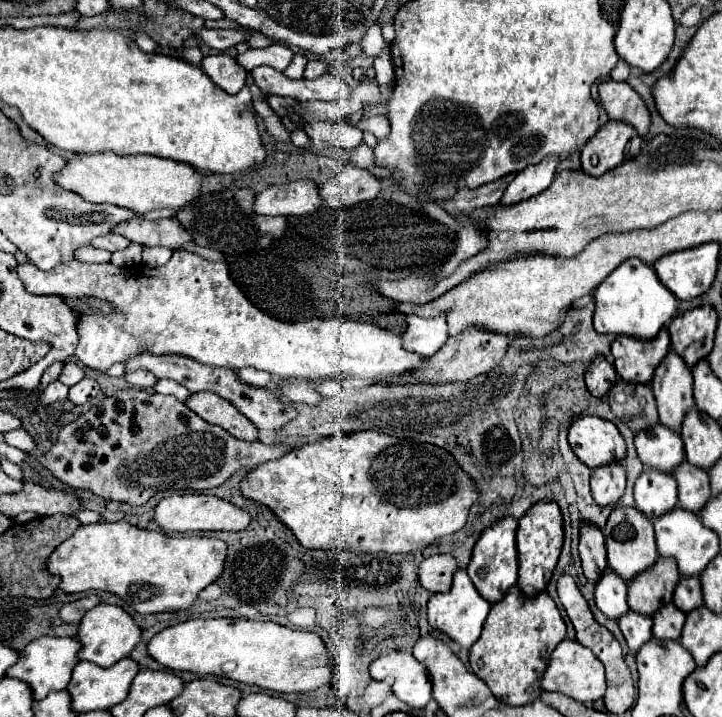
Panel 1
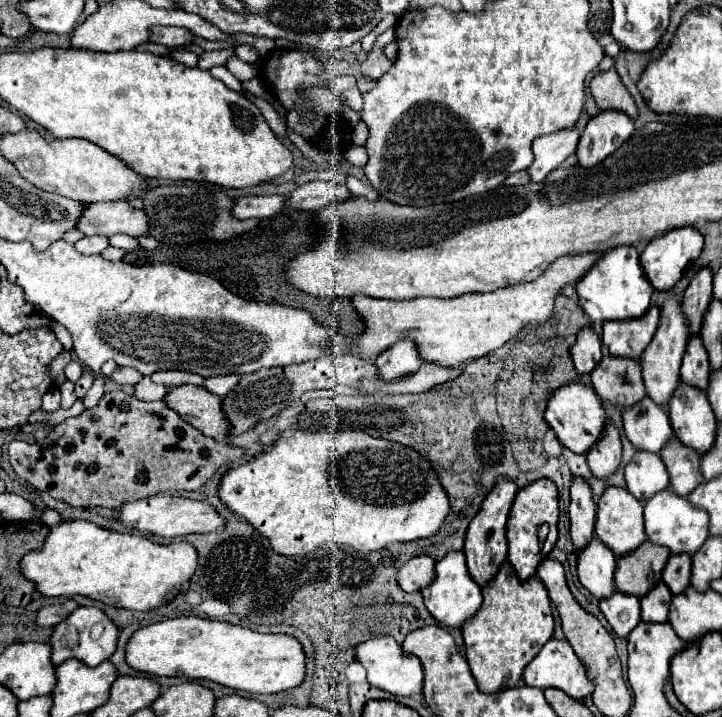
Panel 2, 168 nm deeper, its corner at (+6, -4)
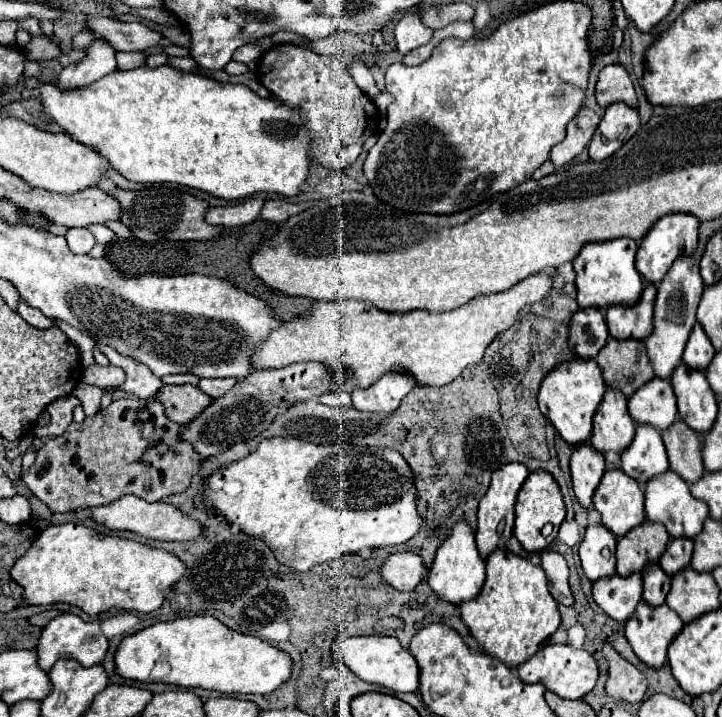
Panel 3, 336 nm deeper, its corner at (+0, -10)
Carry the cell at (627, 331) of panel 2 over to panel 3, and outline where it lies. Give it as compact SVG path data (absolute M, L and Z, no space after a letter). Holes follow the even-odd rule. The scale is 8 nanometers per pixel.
M647 283L635 307L607 307L605 319L611 337L615 339L645 339L651 333L653 303L657 287Z

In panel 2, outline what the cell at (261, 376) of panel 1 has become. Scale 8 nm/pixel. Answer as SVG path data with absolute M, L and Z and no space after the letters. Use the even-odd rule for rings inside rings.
M217 375L217 377L209 377L205 381L205 389L209 389L211 393L219 395L219 397L227 397L239 383L239 375Z

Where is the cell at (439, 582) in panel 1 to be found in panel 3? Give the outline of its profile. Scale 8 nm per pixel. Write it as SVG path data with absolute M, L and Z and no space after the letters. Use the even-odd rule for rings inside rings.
M407 551L389 555L379 571L383 581L395 587L397 591L413 591L423 581L423 575L427 573L421 557Z

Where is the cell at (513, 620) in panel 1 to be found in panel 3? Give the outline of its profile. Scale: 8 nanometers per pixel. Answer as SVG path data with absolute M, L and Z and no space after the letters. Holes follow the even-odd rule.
M495 549L489 553L487 579L479 597L461 603L459 609L463 623L483 649L509 667L517 667L525 663L527 657L535 655L561 623L557 601L549 593L543 567L509 549Z

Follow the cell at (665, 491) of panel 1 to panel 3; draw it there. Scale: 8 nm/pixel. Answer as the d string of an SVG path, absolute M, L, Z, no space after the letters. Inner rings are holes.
M647 423L637 425L631 445L621 451L621 469L641 483L647 483L647 479L669 469L659 429Z

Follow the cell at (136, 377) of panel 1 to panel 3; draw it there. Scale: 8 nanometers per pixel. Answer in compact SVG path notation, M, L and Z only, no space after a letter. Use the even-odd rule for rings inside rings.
M91 365L83 371L83 381L89 385L97 385L101 389L105 387L119 387L125 379L125 371L121 367L101 367L101 365Z

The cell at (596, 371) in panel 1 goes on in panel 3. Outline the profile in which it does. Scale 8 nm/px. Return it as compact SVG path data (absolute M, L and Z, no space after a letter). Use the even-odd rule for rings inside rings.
M587 307L573 313L569 321L569 347L577 357L595 357L607 343L609 331L603 311Z

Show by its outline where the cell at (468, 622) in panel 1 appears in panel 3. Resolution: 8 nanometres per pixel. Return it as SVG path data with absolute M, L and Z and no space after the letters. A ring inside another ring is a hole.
M461 519L451 527L451 531L447 533L447 537L443 539L443 543L437 549L433 567L429 569L429 585L441 599L453 605L459 605L467 599L477 597L483 583L485 583L485 559L477 551L475 529L467 521Z

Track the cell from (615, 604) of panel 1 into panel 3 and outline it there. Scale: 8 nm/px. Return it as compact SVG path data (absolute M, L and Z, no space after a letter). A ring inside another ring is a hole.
M601 523L587 527L579 545L579 557L583 571L591 581L615 573L615 543L615 535Z

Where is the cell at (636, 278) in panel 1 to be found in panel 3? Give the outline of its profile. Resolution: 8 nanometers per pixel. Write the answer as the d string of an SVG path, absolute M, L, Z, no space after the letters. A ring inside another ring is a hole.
M629 237L585 243L579 255L573 259L573 269L577 275L575 287L579 307L605 309L609 305L635 305L645 287L643 277L635 267L635 253L637 253L637 241Z

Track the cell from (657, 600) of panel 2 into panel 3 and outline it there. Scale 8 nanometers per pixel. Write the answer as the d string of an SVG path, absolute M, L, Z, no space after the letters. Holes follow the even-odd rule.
M649 563L643 569L643 599L647 599L647 603L665 603L669 587L671 577L659 567L659 563Z

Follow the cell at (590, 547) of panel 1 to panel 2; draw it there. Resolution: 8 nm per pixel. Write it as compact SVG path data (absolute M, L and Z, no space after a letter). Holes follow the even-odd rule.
M575 479L571 485L571 541L575 545L575 553L585 549L593 539L595 529L595 501L591 497L591 489L583 479Z

